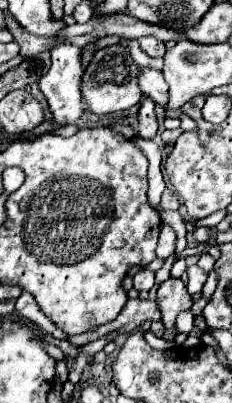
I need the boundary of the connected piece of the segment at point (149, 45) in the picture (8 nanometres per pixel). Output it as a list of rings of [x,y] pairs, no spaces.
[[[142,37],[140,39],[140,47],[142,47],[142,51],[148,57],[164,57],[164,53],[166,53],[164,43],[158,41],[158,39],[154,39],[154,37]]]

